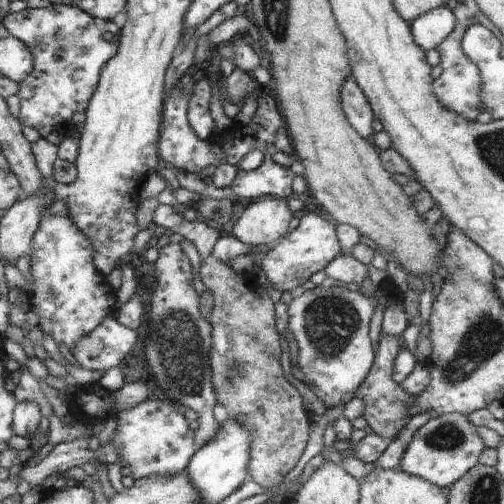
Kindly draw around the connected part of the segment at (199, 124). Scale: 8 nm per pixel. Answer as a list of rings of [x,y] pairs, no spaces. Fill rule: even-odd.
[[[198,77],[187,108],[187,120],[199,139],[208,139],[216,132],[215,122],[208,107],[211,96],[210,84],[207,78]]]

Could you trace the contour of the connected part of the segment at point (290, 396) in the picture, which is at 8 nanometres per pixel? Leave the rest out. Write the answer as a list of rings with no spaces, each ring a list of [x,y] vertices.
[[[207,256],[201,261],[200,276],[207,289],[212,290],[214,306],[208,322],[212,327],[212,348],[209,361],[211,381],[217,402],[228,411],[229,418],[238,420],[251,430],[250,458],[248,477],[262,488],[274,488],[283,484],[282,480],[296,466],[308,442],[312,414],[304,407],[298,390],[290,384],[282,371],[280,356],[280,335],[276,331],[274,304],[268,294],[257,287],[248,286],[248,275],[234,272],[226,263]]]

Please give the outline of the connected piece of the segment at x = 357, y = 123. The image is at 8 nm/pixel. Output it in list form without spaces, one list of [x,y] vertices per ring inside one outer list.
[[[348,77],[341,86],[341,107],[351,127],[366,140],[372,140],[374,113],[366,95],[353,77]]]

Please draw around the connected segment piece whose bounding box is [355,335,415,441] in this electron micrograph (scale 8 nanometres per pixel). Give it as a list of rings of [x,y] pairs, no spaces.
[[[380,335],[378,338],[378,349],[375,353],[375,359],[370,369],[367,372],[364,382],[358,387],[358,398],[362,398],[364,402],[365,410],[363,413],[366,422],[368,422],[373,432],[379,434],[382,438],[389,441],[393,439],[403,428],[402,418],[410,418],[409,410],[415,405],[413,402],[413,396],[410,396],[407,392],[402,390],[399,384],[396,384],[392,380],[392,371],[395,363],[396,355],[402,347],[402,340],[390,335]]]

